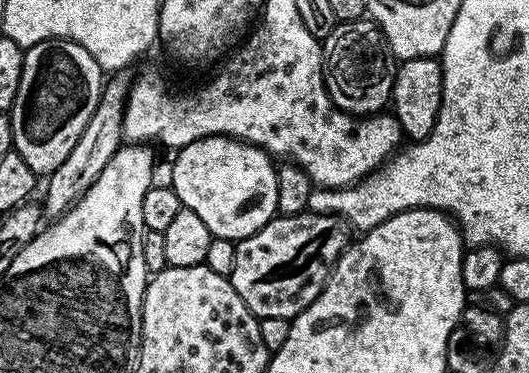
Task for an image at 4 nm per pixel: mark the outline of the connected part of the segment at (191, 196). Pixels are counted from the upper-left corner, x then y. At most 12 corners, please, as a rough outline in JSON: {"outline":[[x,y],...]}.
{"outline":[[227,135],[177,148],[172,187],[215,239],[275,218],[276,163]]}

